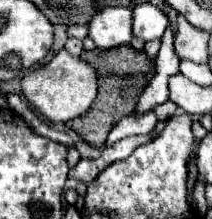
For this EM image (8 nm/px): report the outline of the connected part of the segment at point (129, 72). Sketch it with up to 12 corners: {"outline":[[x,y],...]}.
{"outline":[[132,46],[84,50],[98,98],[70,128],[102,146],[156,74]]}

